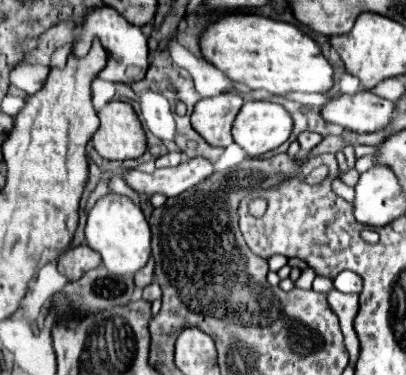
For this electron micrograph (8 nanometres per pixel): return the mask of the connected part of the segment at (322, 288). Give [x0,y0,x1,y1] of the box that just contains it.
[312,276,334,294]

